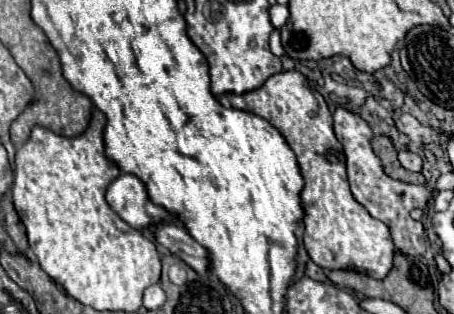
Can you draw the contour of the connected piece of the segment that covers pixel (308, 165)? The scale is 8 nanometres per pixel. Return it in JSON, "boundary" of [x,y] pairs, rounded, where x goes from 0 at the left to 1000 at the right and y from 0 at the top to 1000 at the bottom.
{"boundary":[[[650,220],[612,229],[595,242],[581,274],[529,306],[507,299],[502,312],[515,344],[559,357],[564,369],[595,382],[595,395],[648,478],[670,561],[670,599],[661,611],[670,662],[665,771],[687,834],[714,860],[753,854],[811,873],[815,885],[846,885],[863,854],[841,847],[841,771],[850,777],[850,796],[868,796],[859,732],[780,637],[767,599],[753,459],[740,446],[731,414],[731,363],[709,299],[687,280],[683,255]]]}

